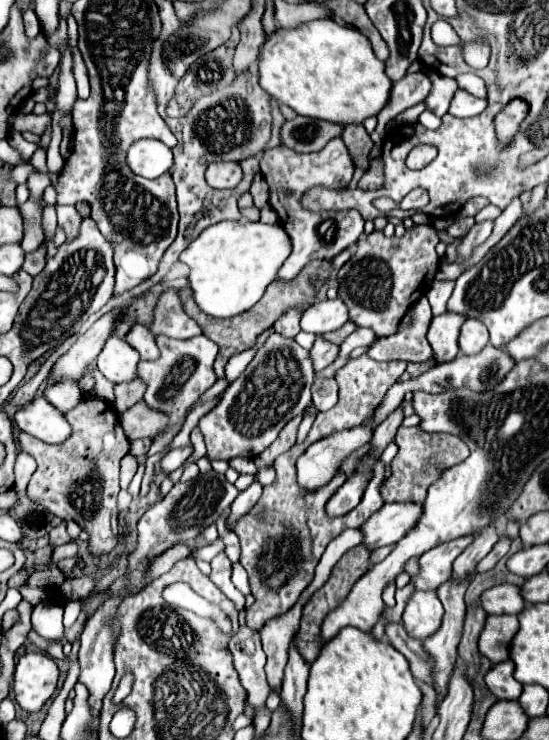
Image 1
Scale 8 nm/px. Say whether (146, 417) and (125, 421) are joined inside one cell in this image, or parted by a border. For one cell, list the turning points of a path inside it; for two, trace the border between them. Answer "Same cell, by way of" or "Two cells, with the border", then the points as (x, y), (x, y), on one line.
Same cell, by way of (137, 424)

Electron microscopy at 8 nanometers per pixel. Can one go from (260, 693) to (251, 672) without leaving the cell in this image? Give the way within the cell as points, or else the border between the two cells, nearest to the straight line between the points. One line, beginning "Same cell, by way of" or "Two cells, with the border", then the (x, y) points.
Same cell, by way of (255, 683)

